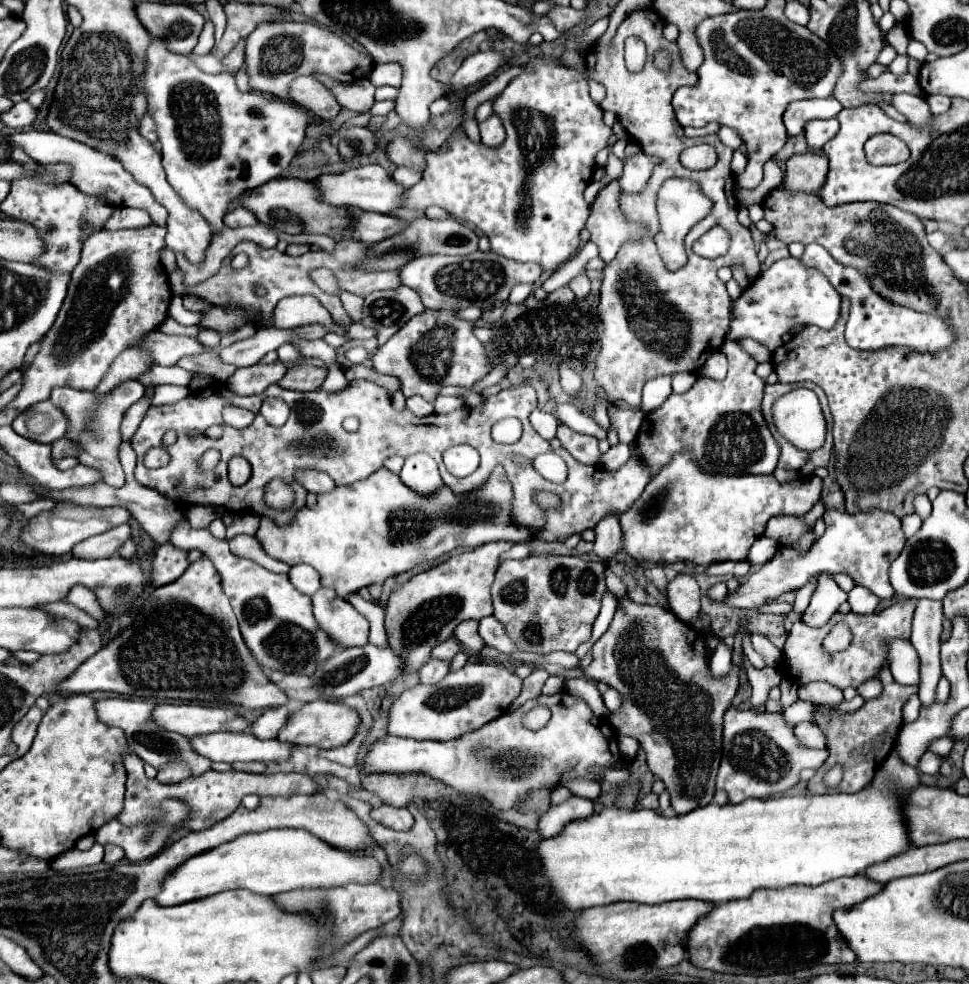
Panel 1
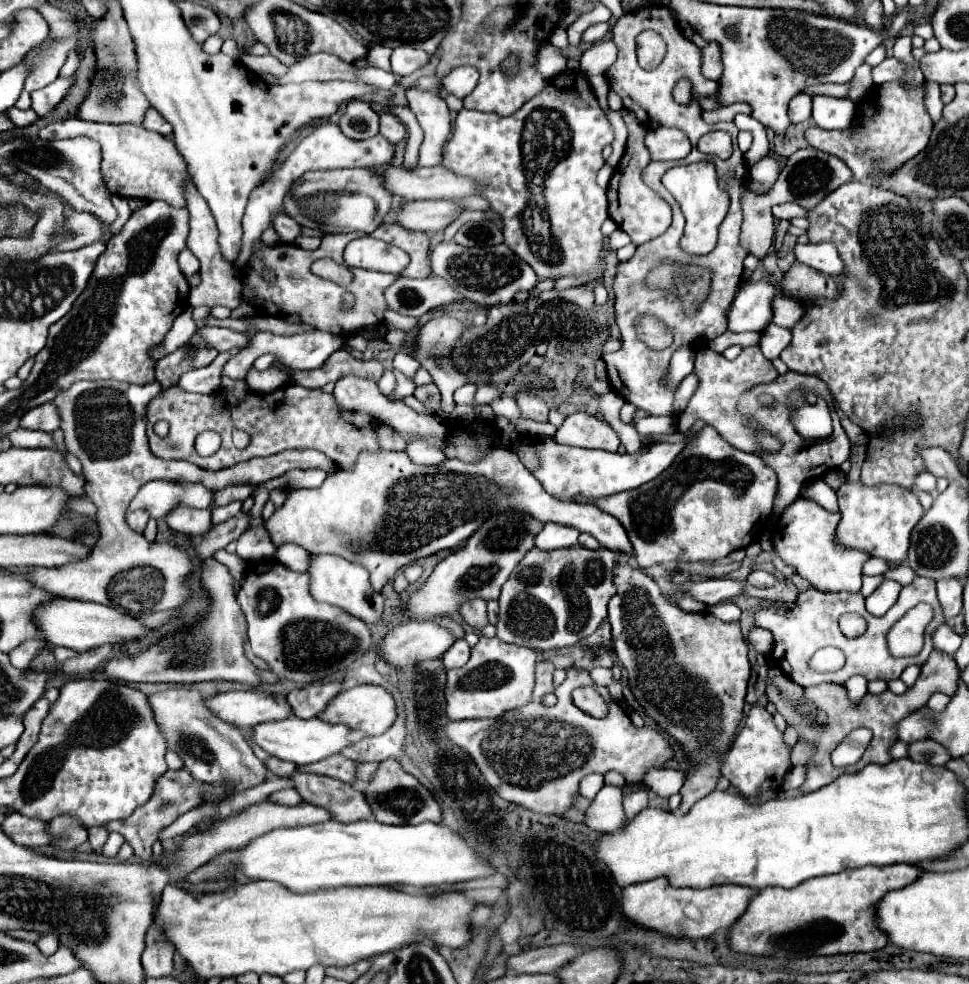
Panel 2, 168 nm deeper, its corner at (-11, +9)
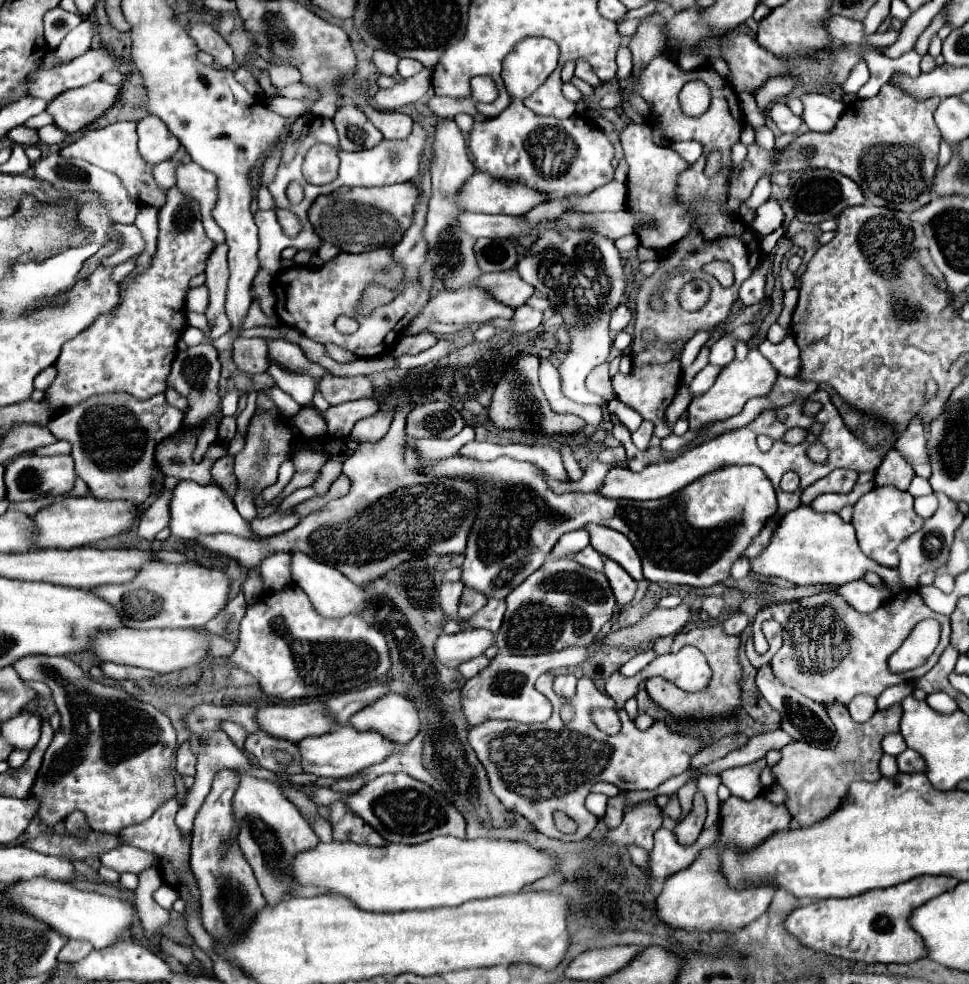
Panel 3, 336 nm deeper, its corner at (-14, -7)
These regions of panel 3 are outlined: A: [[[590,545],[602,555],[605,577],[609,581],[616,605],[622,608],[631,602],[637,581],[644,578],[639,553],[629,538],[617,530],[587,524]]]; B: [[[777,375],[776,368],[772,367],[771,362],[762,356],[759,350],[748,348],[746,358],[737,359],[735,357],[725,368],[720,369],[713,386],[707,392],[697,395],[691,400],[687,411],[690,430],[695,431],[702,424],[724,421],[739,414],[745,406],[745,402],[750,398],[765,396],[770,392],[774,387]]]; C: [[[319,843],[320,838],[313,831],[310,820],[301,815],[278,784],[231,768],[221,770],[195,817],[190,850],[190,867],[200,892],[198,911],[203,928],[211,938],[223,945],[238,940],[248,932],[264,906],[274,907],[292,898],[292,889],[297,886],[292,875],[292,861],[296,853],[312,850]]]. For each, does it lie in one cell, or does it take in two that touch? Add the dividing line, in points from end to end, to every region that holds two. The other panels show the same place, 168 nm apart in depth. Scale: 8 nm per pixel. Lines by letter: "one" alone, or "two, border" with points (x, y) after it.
A: two, border (602, 556), (614, 559), (636, 581)
B: one
C: two, border (240, 771), (237, 788), (231, 799), (233, 817), (239, 827), (238, 844), (267, 905)

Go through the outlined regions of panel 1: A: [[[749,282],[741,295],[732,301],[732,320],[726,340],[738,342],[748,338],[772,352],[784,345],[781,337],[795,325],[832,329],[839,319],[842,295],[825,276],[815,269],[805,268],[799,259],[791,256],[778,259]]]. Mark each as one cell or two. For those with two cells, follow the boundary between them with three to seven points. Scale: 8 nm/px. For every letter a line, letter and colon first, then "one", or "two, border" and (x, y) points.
A: one

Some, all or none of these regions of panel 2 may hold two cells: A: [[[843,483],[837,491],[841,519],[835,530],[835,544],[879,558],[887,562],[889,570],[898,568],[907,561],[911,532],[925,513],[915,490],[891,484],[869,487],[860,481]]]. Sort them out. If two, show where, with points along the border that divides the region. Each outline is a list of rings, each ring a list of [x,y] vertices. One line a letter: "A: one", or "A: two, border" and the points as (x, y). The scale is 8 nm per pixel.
A: one

